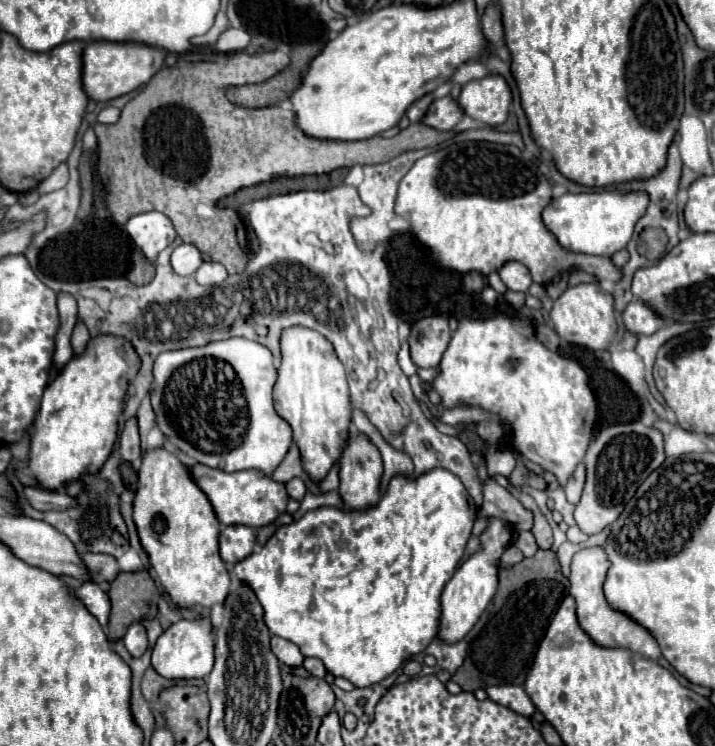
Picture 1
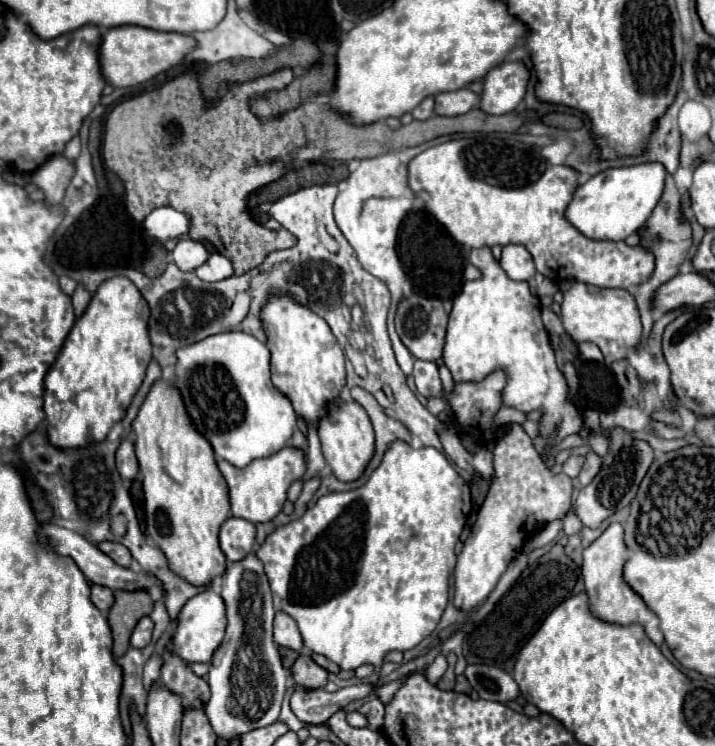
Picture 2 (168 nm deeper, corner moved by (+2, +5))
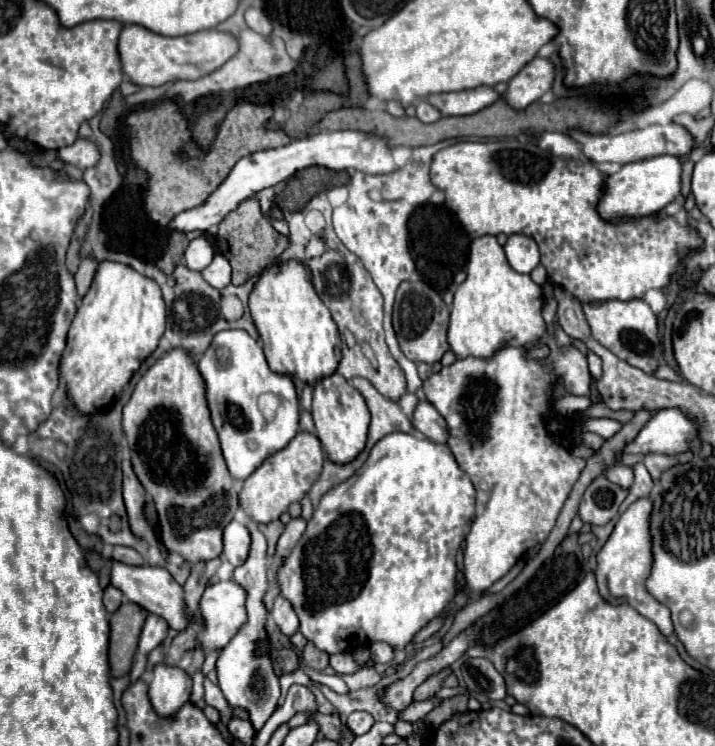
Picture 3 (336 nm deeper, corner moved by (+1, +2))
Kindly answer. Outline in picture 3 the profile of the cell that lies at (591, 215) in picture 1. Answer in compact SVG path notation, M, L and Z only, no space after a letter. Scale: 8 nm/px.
M670 154L624 164L620 172L608 176L606 192L598 204L598 212L602 218L614 222L620 220L624 222L660 212L666 204L670 204L680 194L680 176L682 176L682 162L678 156L670 156Z

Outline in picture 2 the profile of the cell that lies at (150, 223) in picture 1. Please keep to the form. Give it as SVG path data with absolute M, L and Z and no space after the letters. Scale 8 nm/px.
M171 207L153 209L143 221L145 233L149 237L155 237L161 243L185 235L187 227L189 227L189 217Z

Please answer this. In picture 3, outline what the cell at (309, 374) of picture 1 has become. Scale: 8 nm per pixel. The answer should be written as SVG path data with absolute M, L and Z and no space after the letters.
M280 262L266 266L250 292L248 308L254 326L264 344L264 354L274 372L296 376L302 382L316 380L336 372L342 356L342 340L338 326L326 304L318 298L310 282L310 270L302 262Z

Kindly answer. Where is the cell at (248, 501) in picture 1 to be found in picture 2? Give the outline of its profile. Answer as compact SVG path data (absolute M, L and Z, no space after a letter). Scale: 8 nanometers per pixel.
M283 447L279 453L265 459L255 459L243 469L237 469L225 461L217 461L217 467L229 485L229 503L233 517L241 517L251 523L263 523L271 521L283 509L283 495L287 495L289 485L295 479L301 479L305 473L305 457L301 449Z

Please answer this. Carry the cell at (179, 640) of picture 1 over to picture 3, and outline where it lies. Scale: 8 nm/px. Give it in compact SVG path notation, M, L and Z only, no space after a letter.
M234 580L210 584L200 600L204 626L198 640L204 648L224 648L246 624L246 590Z

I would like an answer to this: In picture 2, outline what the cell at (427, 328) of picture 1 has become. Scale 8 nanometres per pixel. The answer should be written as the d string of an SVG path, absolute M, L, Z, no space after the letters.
M411 295L411 297L403 299L397 307L395 327L397 327L397 333L403 341L403 345L417 359L437 361L441 357L443 343L445 343L445 331L447 331L447 313L439 299L425 299L421 295Z

